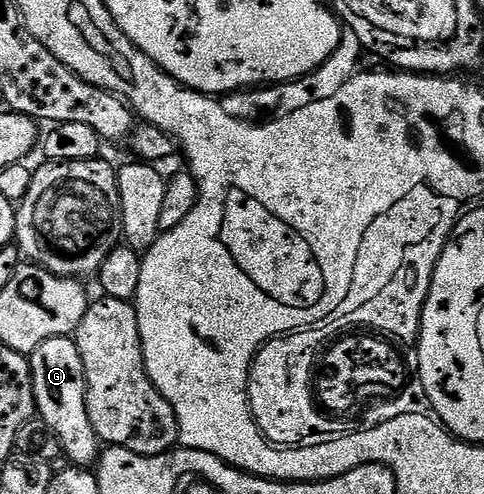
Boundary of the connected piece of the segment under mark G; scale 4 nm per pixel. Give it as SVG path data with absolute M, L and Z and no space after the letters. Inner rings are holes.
M71 336L46 339L46 343L42 343L32 352L30 360L39 420L45 421L50 431L58 435L64 448L64 457L73 466L95 466L102 452L102 442L90 423L86 407L88 388L84 386L82 355L78 355L75 340Z

